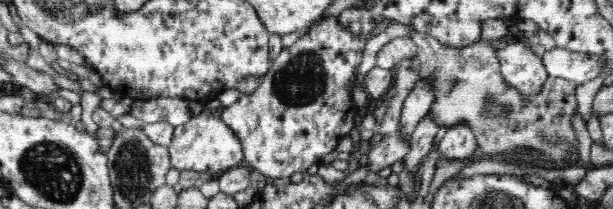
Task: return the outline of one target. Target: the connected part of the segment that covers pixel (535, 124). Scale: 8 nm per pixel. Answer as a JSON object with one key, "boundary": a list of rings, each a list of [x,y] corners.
{"boundary":[[[413,32],[410,36],[417,47],[416,60],[421,66],[419,79],[431,77],[431,87],[435,100],[429,116],[439,127],[450,129],[458,121],[465,121],[475,133],[479,154],[496,158],[499,161],[524,161],[526,165],[576,165],[578,138],[572,126],[572,115],[578,113],[576,99],[577,84],[560,77],[548,77],[538,95],[524,100],[522,94],[508,85],[500,72],[500,62],[496,46],[490,41],[474,42],[461,48],[442,44],[425,32]]]}

